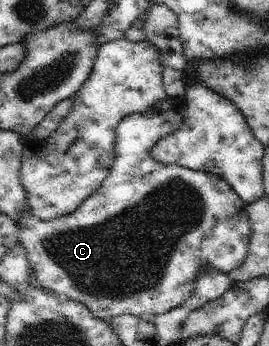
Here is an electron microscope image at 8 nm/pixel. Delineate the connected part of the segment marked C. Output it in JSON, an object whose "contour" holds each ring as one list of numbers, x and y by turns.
{"contour":[[176,96,161,99,155,103,151,110,145,112,136,112,124,117,124,119,116,126,117,135,115,143,114,163,110,168,108,177,103,181,100,189,97,189,78,209,75,213,58,219,43,222,34,215,22,214,19,222,16,222,18,229,19,244,24,247,27,252,28,265,30,273,34,274,36,281,41,284,41,289,50,289,52,293,56,293,60,298,71,299,83,303,94,316,108,321,110,323,115,317,130,314,131,316,149,316,155,317,160,314,168,313,170,310,181,306,195,291,195,282,202,274,207,272,222,272,227,274,229,271,235,270,244,263,249,250,249,241,251,236,251,223,247,210,247,203,244,203,236,192,230,187,230,184,220,176,210,172,200,170,191,170,180,166,163,166,161,163,154,161,149,156,149,149,159,142,164,136,172,133,174,129,179,128,184,119,184,112,187,110,185,104,185,96]]}

